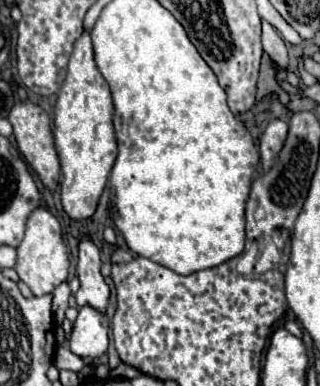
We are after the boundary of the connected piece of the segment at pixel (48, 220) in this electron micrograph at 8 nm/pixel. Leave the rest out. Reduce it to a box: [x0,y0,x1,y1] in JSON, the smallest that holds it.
[16,209,68,295]

